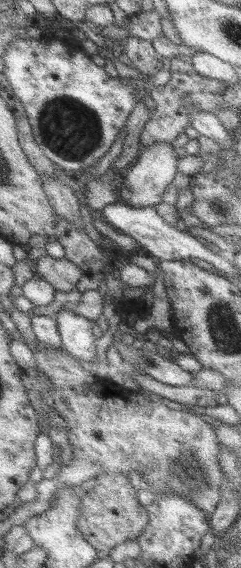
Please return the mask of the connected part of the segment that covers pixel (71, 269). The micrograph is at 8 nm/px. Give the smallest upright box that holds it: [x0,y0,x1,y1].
[35,256,81,293]

